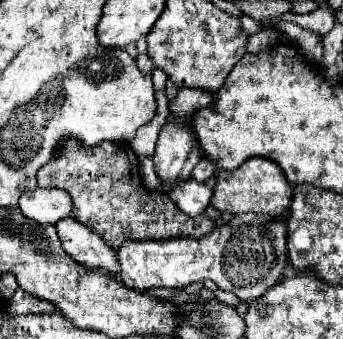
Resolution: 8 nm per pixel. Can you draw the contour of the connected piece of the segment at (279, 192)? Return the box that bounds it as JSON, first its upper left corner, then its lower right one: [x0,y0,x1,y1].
[212,158,292,218]

